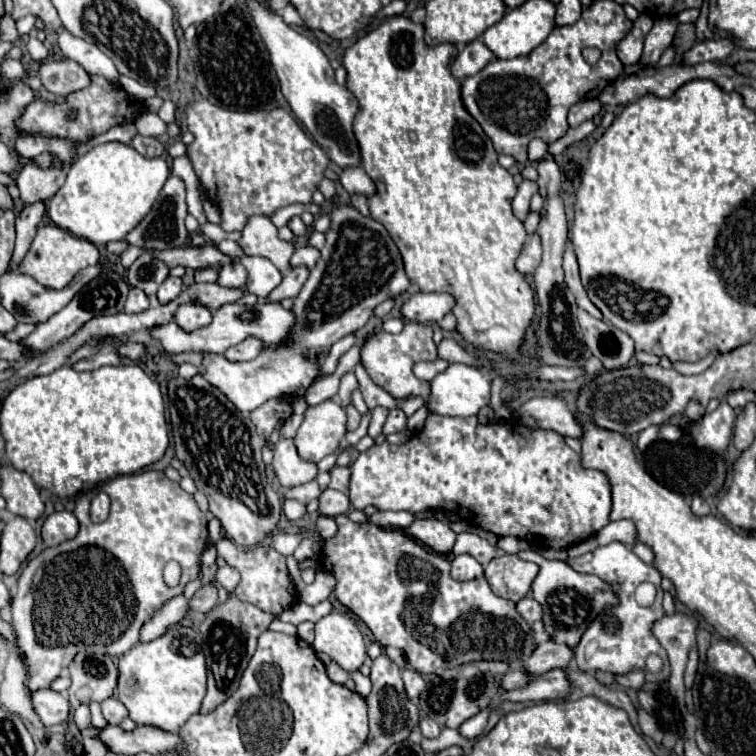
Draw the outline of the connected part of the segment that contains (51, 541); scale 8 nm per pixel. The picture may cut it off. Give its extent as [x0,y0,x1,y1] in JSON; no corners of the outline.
[41,511,79,547]

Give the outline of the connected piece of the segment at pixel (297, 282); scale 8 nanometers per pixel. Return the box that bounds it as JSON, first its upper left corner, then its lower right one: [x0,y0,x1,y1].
[269,267,309,303]

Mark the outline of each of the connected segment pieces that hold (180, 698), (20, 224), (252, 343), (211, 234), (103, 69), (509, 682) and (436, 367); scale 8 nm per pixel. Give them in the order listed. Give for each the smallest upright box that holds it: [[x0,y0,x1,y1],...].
[[117,627,207,733],[9,201,45,269],[225,337,263,361],[197,223,241,245],[59,29,119,83],[499,669,529,691],[415,359,447,379]]

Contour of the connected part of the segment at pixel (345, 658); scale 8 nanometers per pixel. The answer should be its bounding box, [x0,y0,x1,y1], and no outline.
[313,611,365,671]

